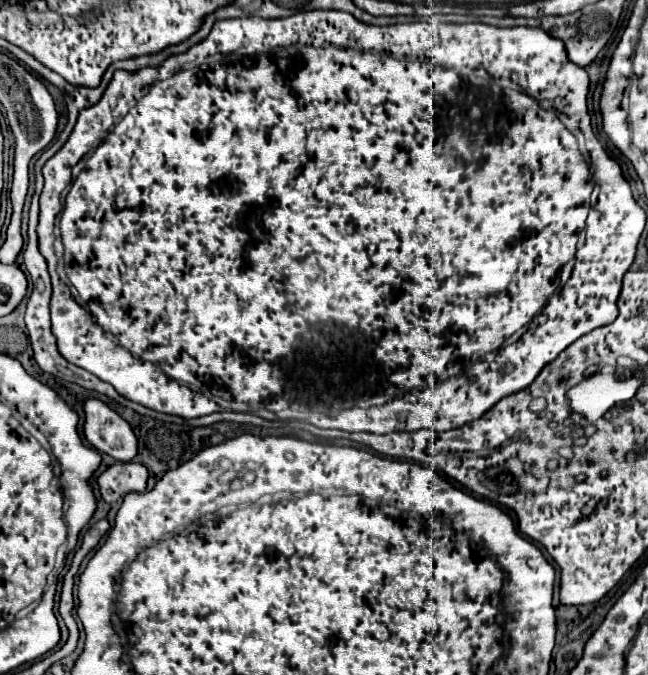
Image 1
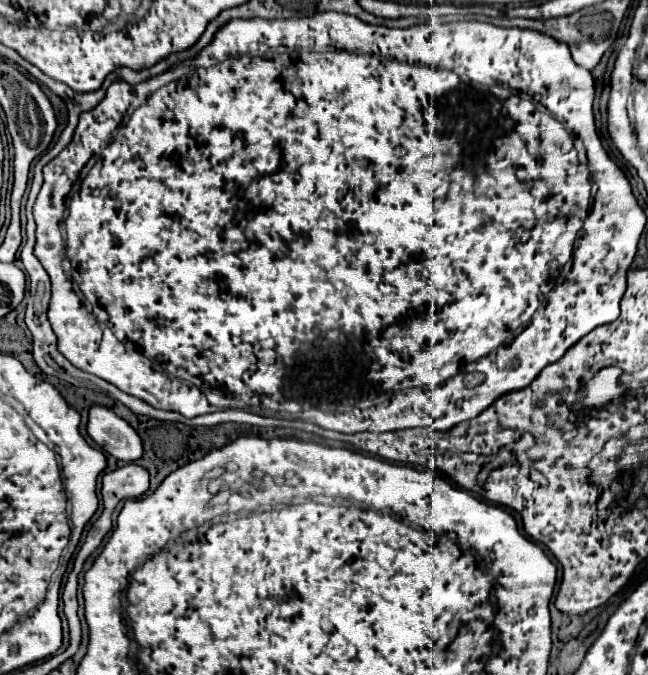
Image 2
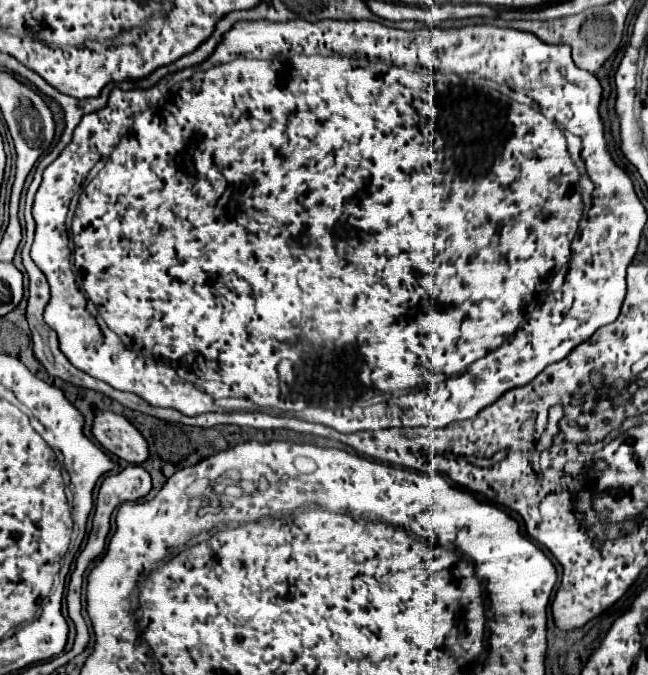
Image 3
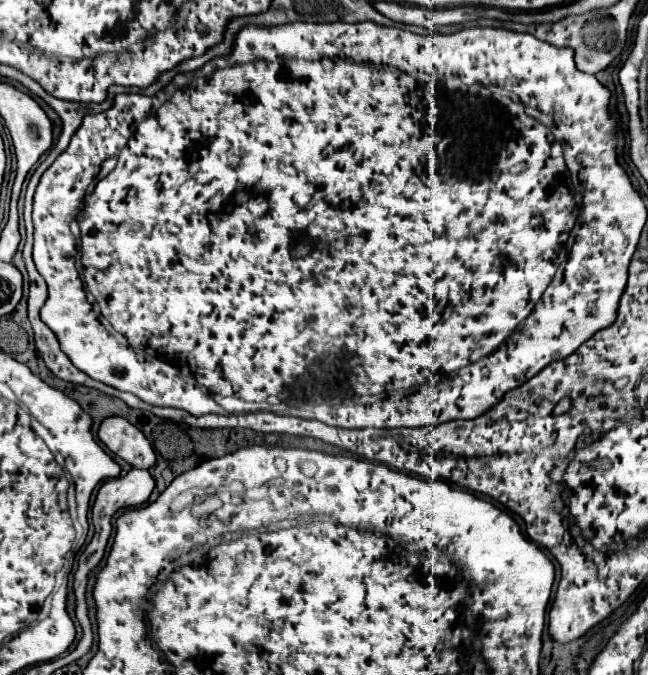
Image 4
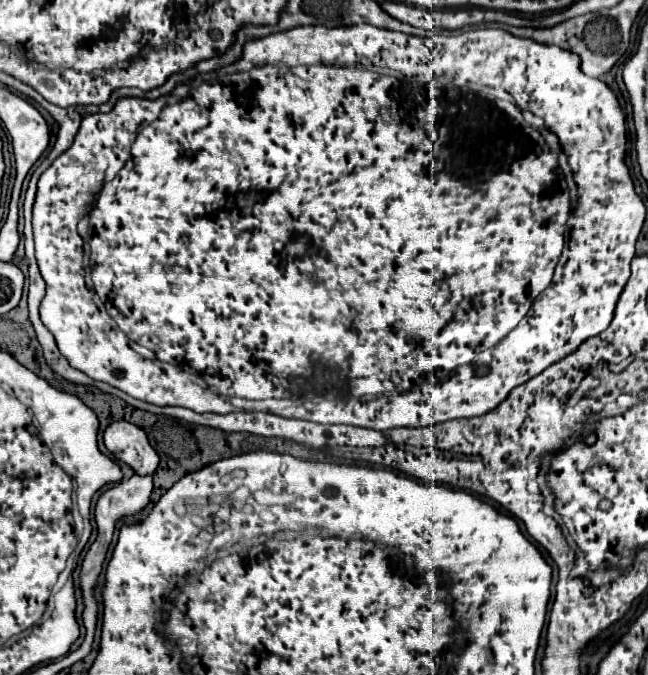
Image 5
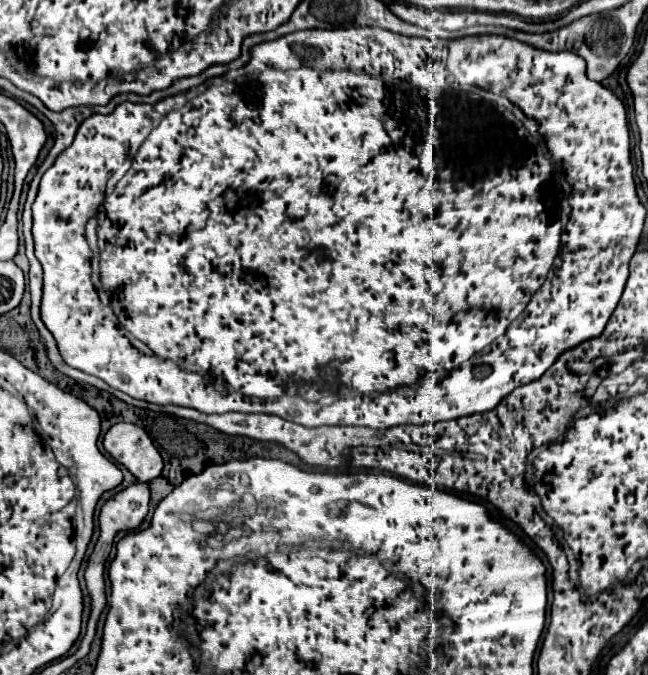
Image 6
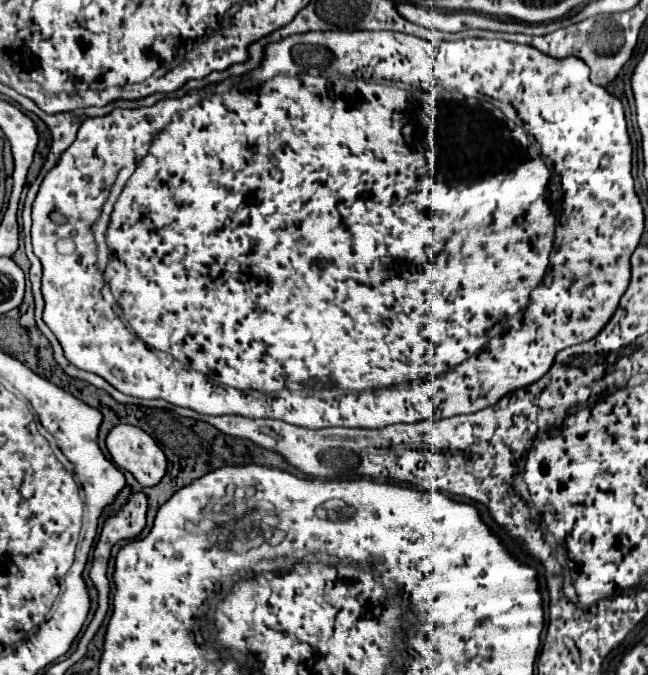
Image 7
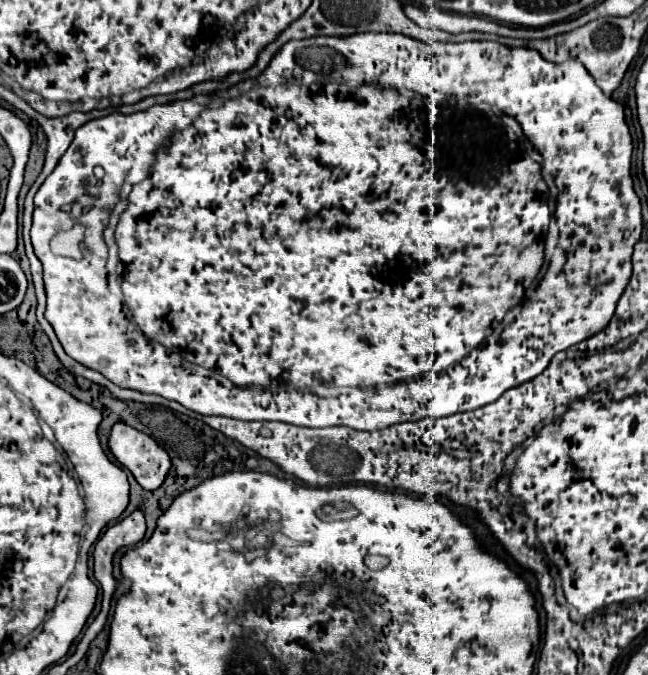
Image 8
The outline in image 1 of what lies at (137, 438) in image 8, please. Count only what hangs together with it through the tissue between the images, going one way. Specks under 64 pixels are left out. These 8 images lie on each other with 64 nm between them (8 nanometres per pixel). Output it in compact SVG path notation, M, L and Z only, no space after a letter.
M98 398L84 400L86 440L100 452L128 462L138 452L138 440L130 424Z

